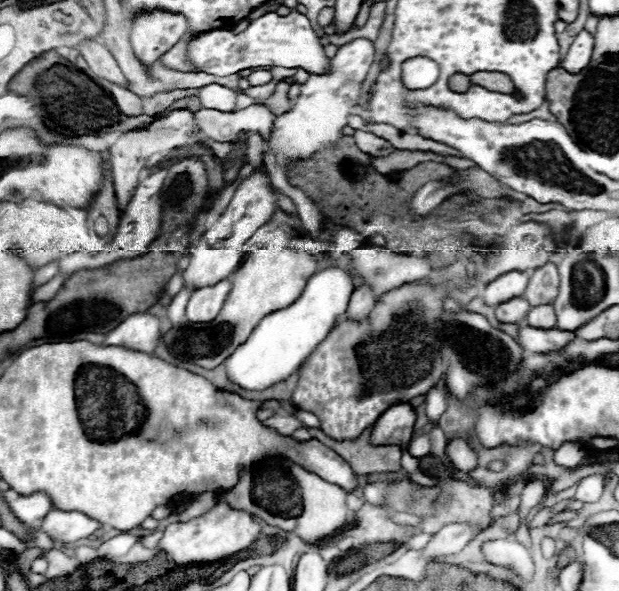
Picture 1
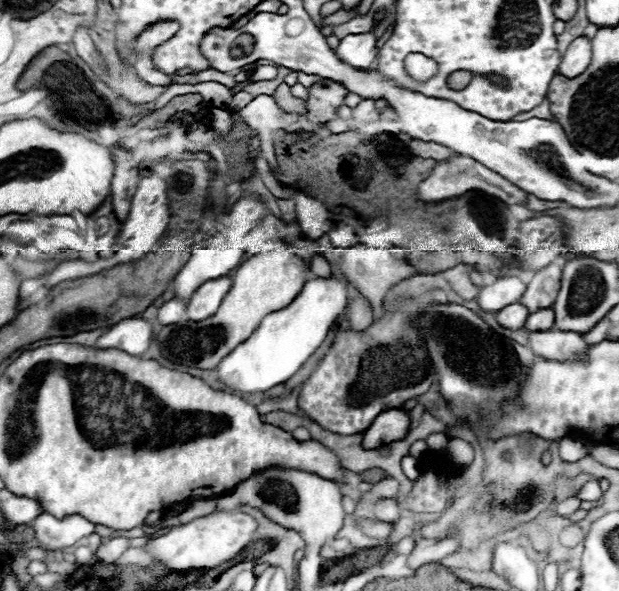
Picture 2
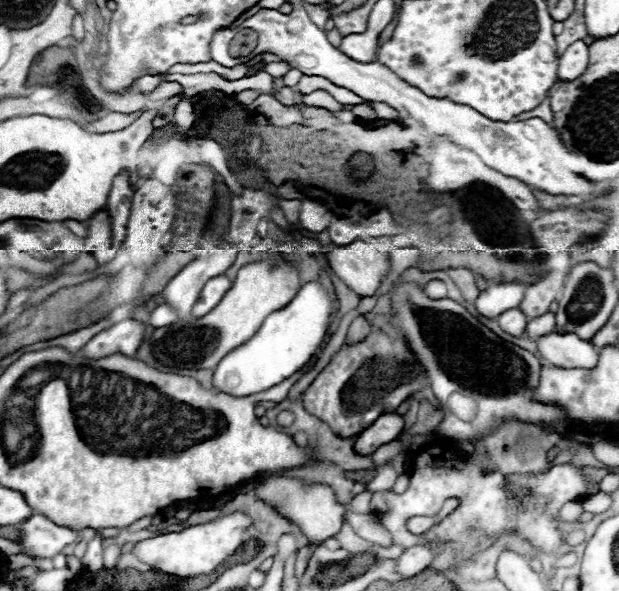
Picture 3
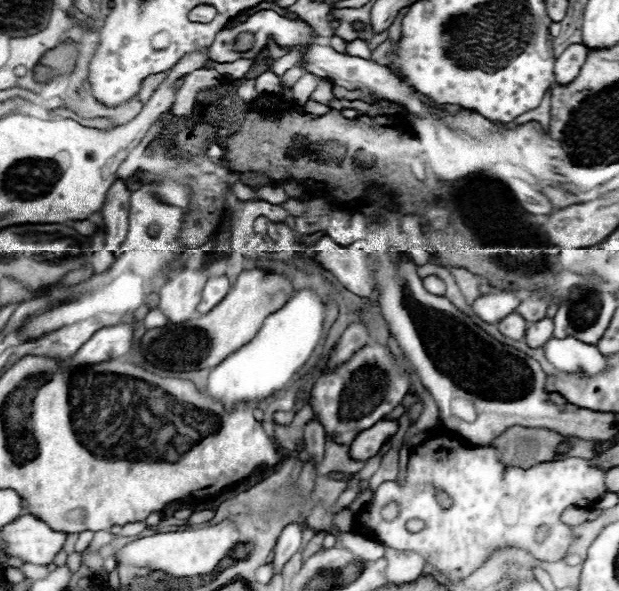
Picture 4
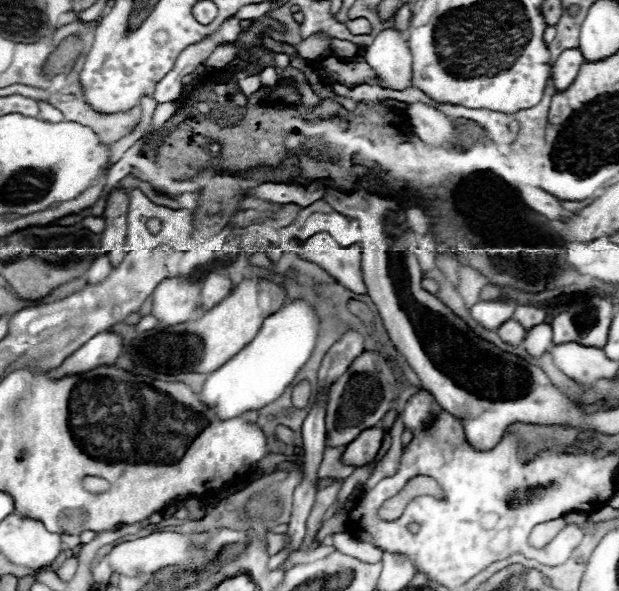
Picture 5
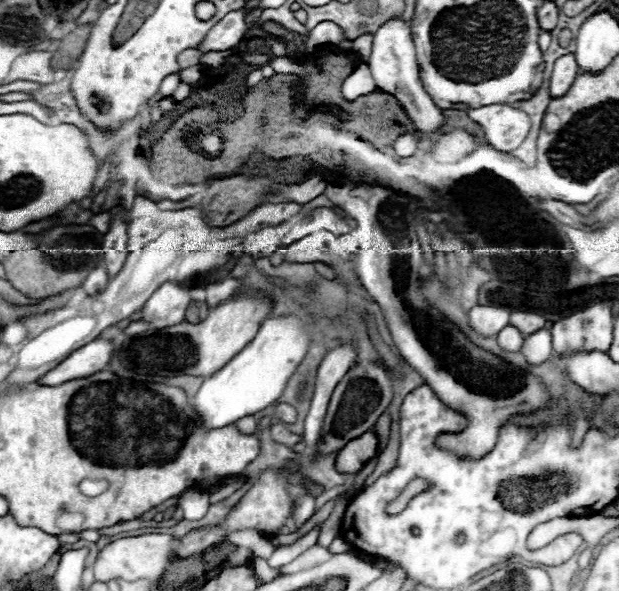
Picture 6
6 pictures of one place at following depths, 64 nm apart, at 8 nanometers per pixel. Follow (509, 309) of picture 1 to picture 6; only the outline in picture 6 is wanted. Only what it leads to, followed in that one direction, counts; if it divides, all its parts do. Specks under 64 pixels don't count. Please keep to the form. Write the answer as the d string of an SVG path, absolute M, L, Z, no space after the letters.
M508 324L506 328L502 328L502 330L498 332L496 340L498 340L498 346L500 346L502 350L506 350L506 352L520 352L522 342L524 342L524 336L522 336L514 326Z

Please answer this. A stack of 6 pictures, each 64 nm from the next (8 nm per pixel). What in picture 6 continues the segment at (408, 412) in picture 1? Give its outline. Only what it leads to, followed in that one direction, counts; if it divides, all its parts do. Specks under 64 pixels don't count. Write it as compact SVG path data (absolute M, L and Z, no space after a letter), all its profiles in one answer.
M372 432L362 434L362 438L354 438L336 454L336 470L340 474L356 474L362 466L376 454L378 438Z

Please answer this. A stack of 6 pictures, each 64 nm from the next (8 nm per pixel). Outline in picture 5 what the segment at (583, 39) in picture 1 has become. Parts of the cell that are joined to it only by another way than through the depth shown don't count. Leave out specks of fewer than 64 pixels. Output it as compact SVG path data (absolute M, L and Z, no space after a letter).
M578 48L572 50L564 50L558 60L552 66L552 82L556 92L564 92L568 90L568 86L574 82L574 78L578 76L580 66L584 64L584 58L580 54Z

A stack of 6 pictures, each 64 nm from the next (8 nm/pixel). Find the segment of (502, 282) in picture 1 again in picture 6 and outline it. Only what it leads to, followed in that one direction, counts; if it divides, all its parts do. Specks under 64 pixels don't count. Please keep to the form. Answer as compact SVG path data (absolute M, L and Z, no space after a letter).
M474 306L468 312L468 322L480 336L490 338L508 326L510 312L512 310L504 306Z

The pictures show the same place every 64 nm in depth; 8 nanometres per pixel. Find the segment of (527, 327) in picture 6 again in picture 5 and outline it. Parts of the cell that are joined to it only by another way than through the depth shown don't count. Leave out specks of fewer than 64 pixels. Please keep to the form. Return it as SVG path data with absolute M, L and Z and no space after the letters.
M518 306L518 308L514 310L512 318L514 318L518 324L522 324L524 330L530 330L530 328L534 328L534 326L538 326L538 324L544 322L546 312L544 312L542 308L534 308L534 306Z

